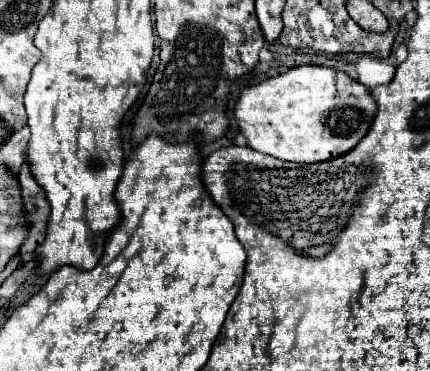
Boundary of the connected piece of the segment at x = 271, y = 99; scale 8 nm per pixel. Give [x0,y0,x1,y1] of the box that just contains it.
[233,65,375,163]

